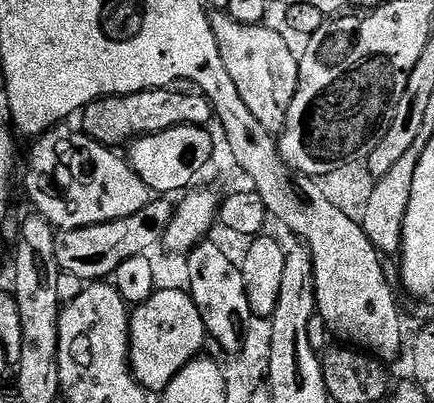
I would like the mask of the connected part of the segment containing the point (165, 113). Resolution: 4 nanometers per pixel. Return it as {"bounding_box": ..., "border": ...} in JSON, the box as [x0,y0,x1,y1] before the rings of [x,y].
{"bounding_box":[81,88,213,148],"border":[[[164,88],[162,90],[142,90],[136,94],[120,94],[110,98],[99,98],[96,102],[91,102],[84,106],[81,111],[83,118],[82,133],[88,134],[94,142],[100,142],[103,146],[119,148],[119,145],[130,144],[136,138],[144,138],[147,134],[165,132],[169,128],[178,126],[201,126],[206,127],[207,121],[212,121],[213,107],[202,93],[182,94],[179,88]]]}

